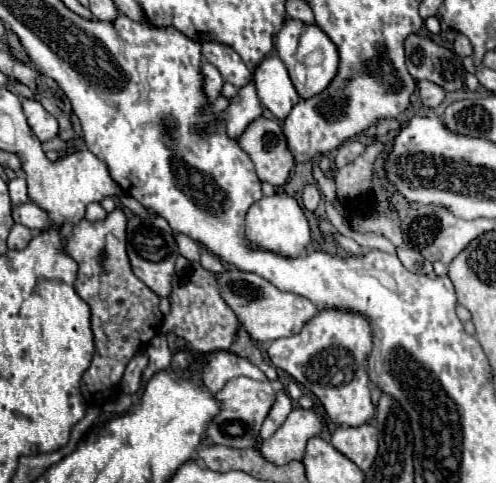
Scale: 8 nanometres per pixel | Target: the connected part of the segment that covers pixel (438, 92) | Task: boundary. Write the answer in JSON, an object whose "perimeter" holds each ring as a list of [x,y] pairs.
{"perimeter":[[[419,80],[417,82],[417,88],[419,88],[419,98],[421,98],[421,104],[423,106],[437,108],[443,102],[443,98],[445,98],[443,88],[439,88],[437,84],[433,84],[429,80]]]}

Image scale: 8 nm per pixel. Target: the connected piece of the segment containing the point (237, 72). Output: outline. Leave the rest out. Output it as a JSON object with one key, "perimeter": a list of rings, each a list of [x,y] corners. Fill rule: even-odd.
{"perimeter":[[[203,42],[203,56],[219,68],[223,80],[237,88],[247,84],[247,70],[241,70],[241,58],[233,48],[219,42]]]}

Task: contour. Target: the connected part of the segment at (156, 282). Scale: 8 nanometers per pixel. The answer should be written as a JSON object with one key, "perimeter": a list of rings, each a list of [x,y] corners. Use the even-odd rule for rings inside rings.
{"perimeter":[[[129,216],[127,222],[127,256],[137,278],[141,278],[157,296],[169,296],[171,276],[175,272],[175,260],[179,256],[177,242],[169,232],[159,230],[151,220],[141,220],[139,216]]]}

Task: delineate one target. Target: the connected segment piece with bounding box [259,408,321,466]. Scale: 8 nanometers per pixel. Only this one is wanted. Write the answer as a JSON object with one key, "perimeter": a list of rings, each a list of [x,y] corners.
{"perimeter":[[[293,408],[277,432],[261,442],[259,452],[263,458],[271,460],[271,464],[283,466],[291,460],[301,460],[307,440],[319,432],[321,422],[313,410]]]}

